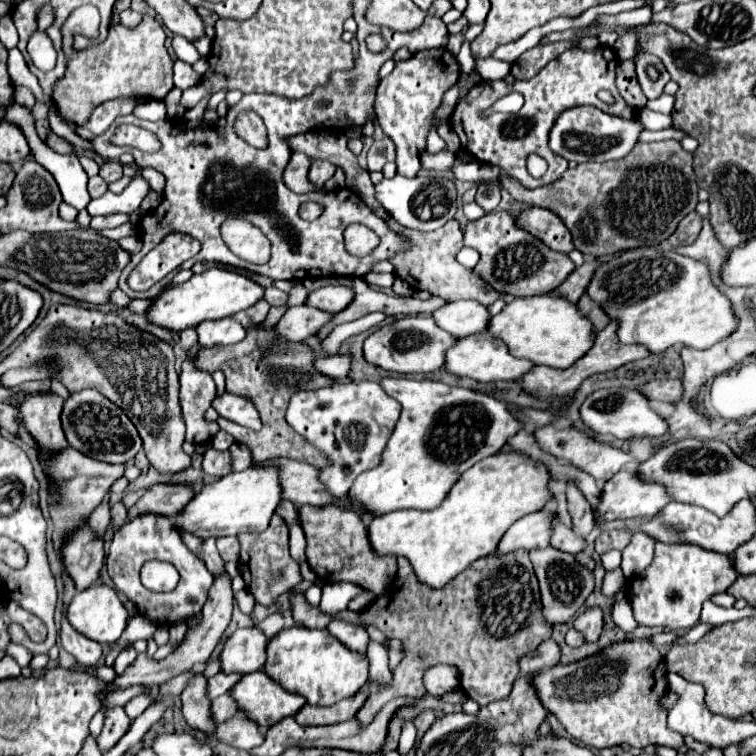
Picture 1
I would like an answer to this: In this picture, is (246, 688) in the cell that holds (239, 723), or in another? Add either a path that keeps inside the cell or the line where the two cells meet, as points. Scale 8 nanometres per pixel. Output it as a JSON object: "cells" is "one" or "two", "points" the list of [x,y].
{"cells":"two","points":[[239,709],[243,710],[244,712],[247,712],[248,716],[251,717],[252,720],[256,721],[256,724],[259,724],[263,729],[266,730]]}

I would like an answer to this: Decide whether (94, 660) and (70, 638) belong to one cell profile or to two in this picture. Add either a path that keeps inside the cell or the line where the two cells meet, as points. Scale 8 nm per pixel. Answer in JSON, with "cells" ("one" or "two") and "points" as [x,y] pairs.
{"cells":"one","points":[[81,651]]}

